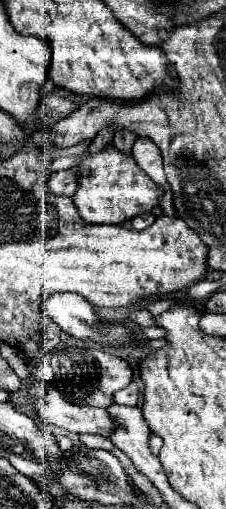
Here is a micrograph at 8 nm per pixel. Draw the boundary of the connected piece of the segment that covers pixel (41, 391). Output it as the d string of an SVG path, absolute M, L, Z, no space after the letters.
M35 380L29 394L35 400L41 420L53 428L77 434L101 434L107 438L113 432L113 420L109 418L107 410L71 404L71 400L67 400L57 386L45 380Z

